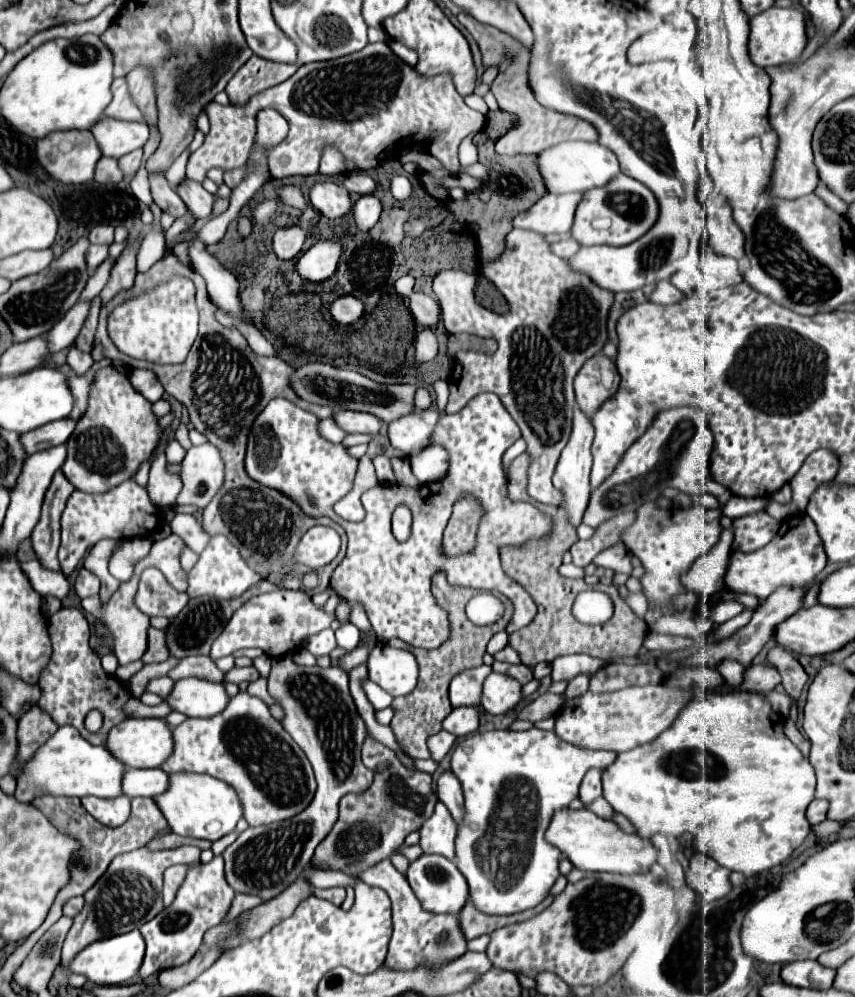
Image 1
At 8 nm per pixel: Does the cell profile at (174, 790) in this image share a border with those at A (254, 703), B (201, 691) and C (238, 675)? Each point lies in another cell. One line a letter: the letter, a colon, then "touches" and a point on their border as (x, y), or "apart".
A: touches (216, 778)
B: apart
C: apart

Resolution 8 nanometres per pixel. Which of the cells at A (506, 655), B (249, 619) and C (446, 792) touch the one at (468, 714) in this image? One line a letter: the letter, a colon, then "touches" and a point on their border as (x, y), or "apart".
A: apart
B: apart
C: apart

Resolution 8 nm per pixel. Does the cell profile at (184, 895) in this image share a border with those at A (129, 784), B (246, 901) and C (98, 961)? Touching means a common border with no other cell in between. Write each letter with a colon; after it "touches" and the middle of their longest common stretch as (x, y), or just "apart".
A: apart
B: touches (230, 907)
C: touches (144, 952)

